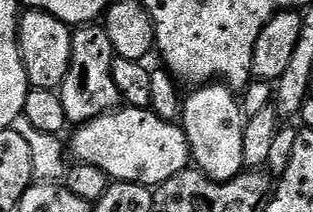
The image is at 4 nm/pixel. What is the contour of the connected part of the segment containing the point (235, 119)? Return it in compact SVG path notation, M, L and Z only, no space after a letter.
M203 83L192 89L195 90L188 97L186 94L181 105L181 124L191 148L191 160L194 168L198 169L200 173L204 173L210 181L233 179L244 172L245 169L242 159L244 154L245 114L240 98L222 83Z

